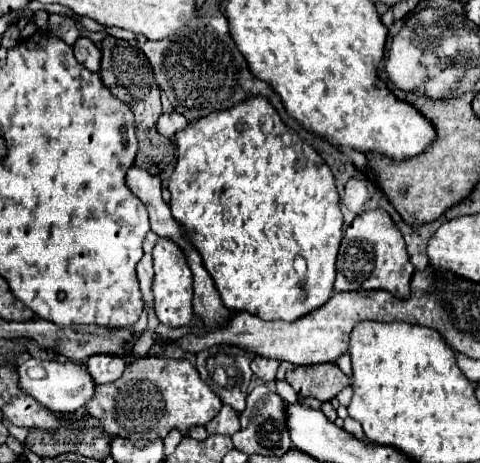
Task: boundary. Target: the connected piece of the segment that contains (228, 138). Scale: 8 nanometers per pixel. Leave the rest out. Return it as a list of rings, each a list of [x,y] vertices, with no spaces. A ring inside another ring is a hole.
[[[246,97],[244,101],[236,103],[234,107],[226,109],[226,111],[214,111],[214,113],[206,115],[204,119],[188,123],[188,127],[184,127],[182,131],[178,131],[174,135],[174,143],[176,143],[178,151],[176,151],[176,169],[174,169],[170,183],[168,183],[168,189],[172,193],[170,209],[172,209],[174,219],[186,227],[192,243],[200,251],[204,267],[212,275],[224,305],[230,311],[248,311],[252,315],[258,315],[264,321],[276,321],[276,319],[294,321],[294,319],[314,311],[316,307],[324,305],[332,297],[332,291],[334,291],[336,255],[338,255],[338,247],[342,241],[340,197],[336,191],[334,175],[332,175],[330,167],[324,163],[324,159],[312,147],[298,147],[300,145],[298,135],[282,123],[280,115],[276,113],[276,109],[270,105],[270,101],[266,97]],[[296,253],[300,253],[306,259],[306,273],[304,275],[298,275],[296,269],[292,267]]]

